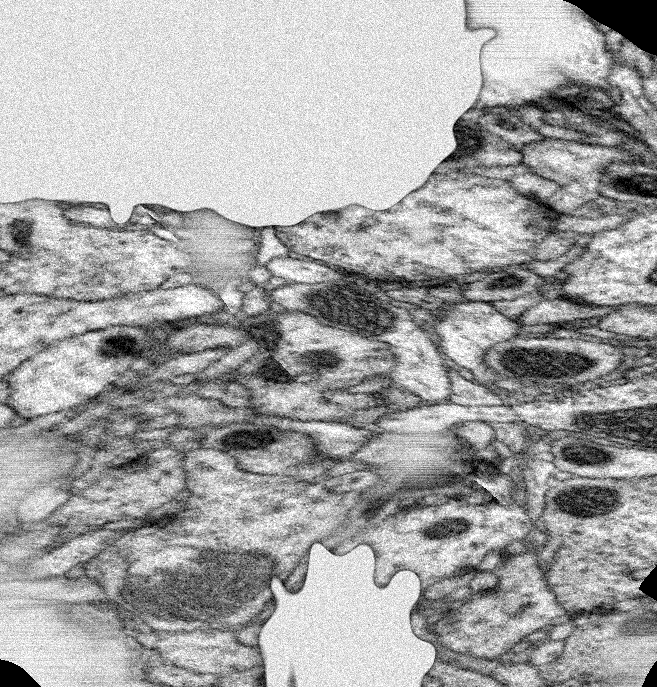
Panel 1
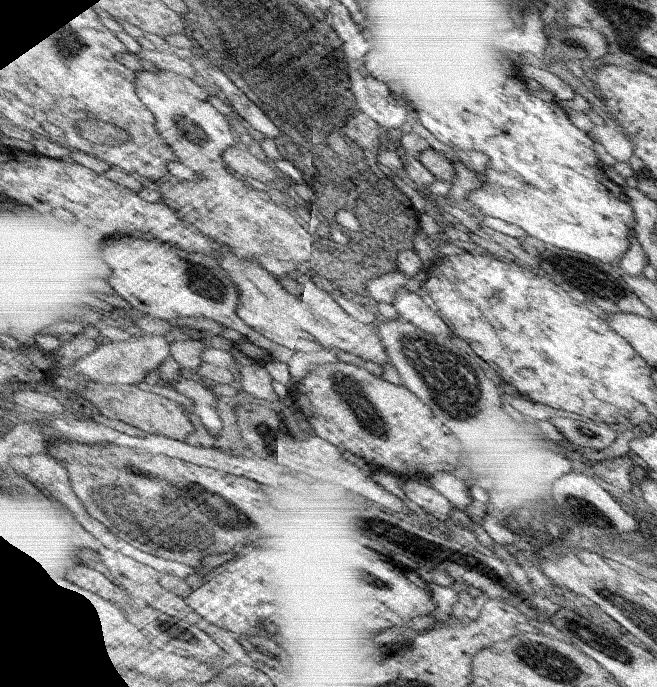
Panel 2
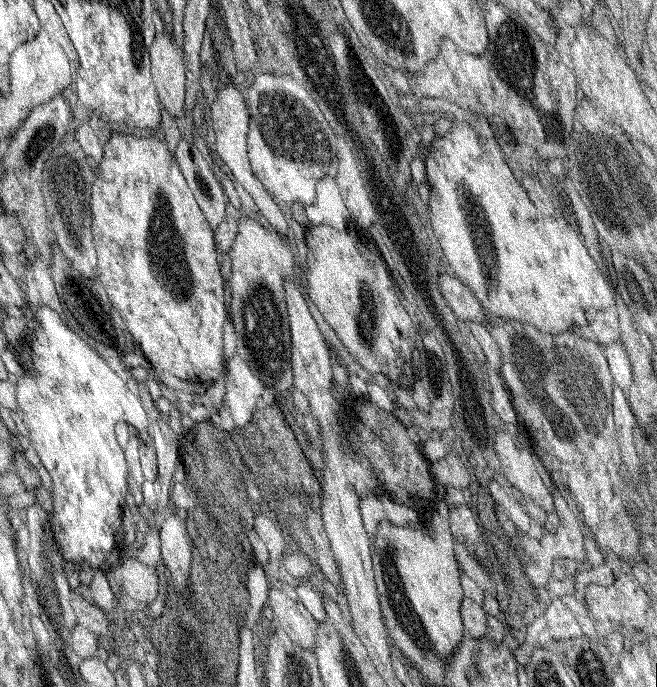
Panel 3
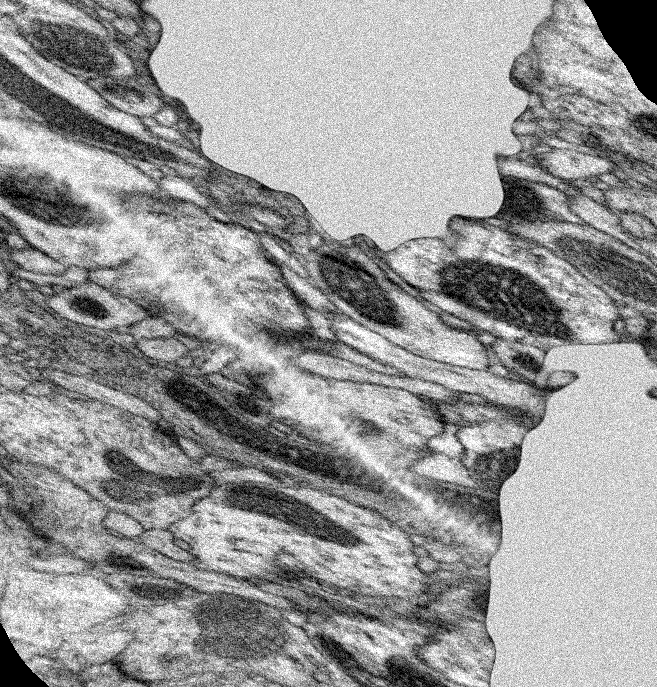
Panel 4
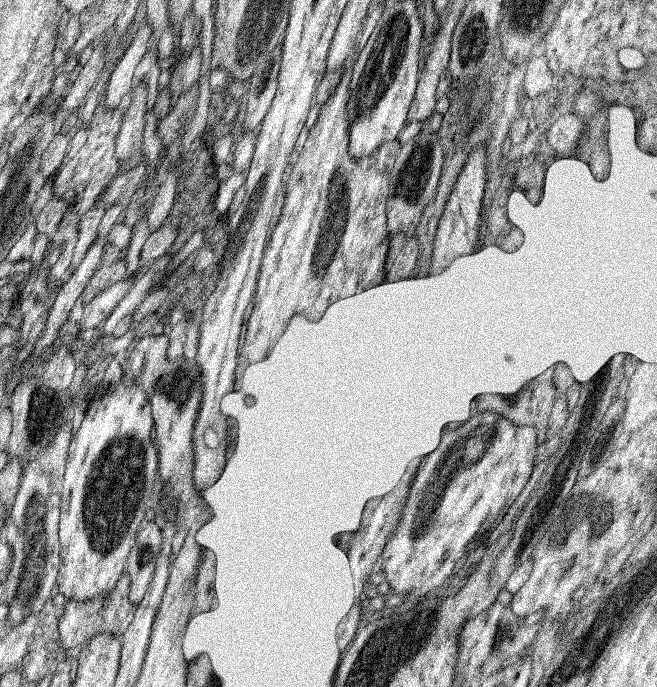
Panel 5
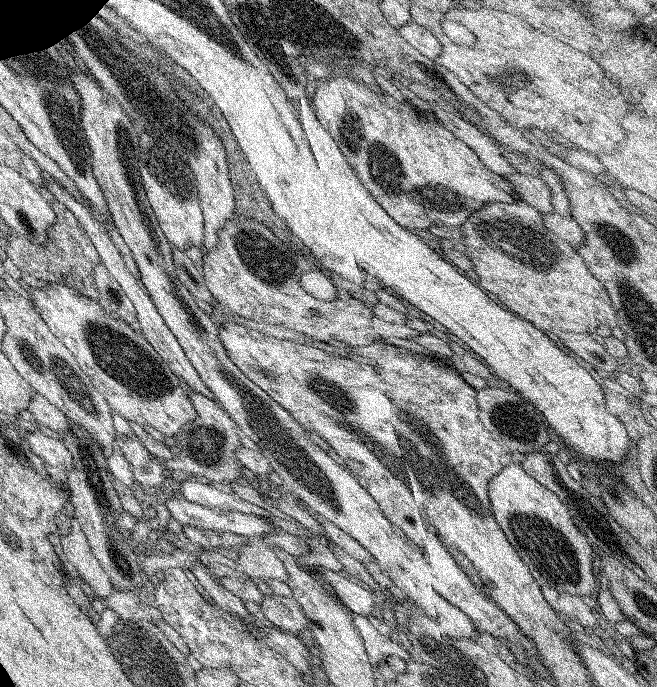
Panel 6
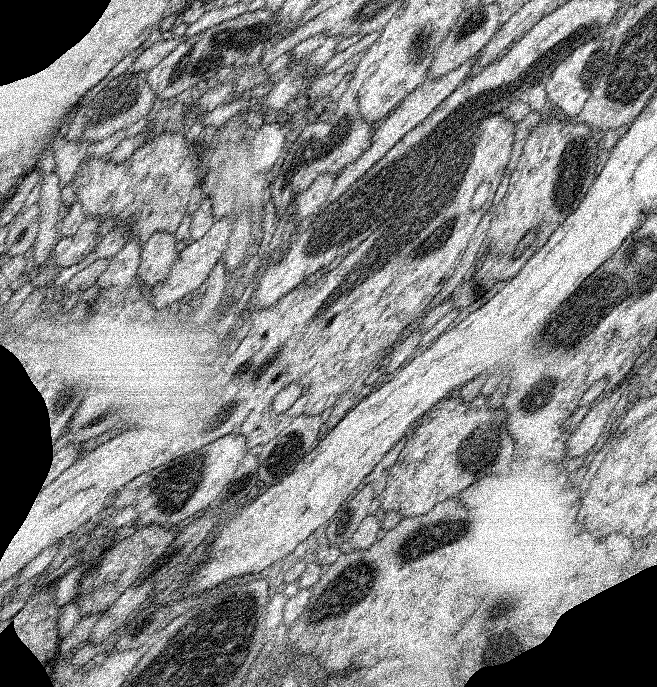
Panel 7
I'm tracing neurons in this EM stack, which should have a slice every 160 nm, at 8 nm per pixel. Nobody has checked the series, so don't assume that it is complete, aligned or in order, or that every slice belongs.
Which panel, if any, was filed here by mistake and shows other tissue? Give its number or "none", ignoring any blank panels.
none

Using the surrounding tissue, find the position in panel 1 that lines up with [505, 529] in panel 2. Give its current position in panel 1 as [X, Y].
[503, 399]

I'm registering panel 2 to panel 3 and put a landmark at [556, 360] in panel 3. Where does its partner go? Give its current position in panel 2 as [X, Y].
[197, 528]

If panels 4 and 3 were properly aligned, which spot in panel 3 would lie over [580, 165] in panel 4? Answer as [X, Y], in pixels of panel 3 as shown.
[8, 288]

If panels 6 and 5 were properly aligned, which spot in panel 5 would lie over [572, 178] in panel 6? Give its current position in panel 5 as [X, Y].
[590, 410]

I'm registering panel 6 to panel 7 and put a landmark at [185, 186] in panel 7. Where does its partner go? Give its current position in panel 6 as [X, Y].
[213, 570]

